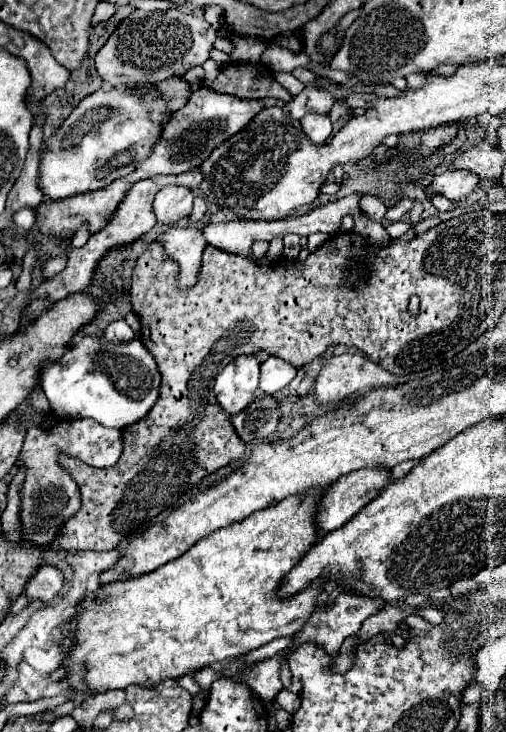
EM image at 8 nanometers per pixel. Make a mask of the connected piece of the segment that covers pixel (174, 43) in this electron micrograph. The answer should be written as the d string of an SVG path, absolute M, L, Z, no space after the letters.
M178 9L170 11L134 11L118 23L106 45L96 53L98 75L112 87L130 87L158 83L166 77L182 77L190 67L210 59L216 41L216 29L204 19Z

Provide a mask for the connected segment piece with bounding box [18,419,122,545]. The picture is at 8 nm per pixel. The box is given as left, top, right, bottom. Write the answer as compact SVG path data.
M60 419L48 429L30 427L18 461L26 467L26 481L22 489L20 521L26 537L32 543L46 545L56 539L58 527L70 519L80 507L80 491L74 479L58 465L57 454L66 453L96 468L112 467L122 453L122 431L100 425L94 419Z

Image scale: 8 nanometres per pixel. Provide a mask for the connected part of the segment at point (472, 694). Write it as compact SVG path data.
M479 683L470 684L462 694L462 702L465 704L472 704L480 701L483 685Z

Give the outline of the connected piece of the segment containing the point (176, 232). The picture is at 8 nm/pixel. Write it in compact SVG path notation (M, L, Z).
M170 225L156 237L156 241L164 247L166 257L172 257L174 261L180 263L178 287L180 289L192 287L200 271L200 255L206 247L206 239L202 237L202 233L192 227Z

